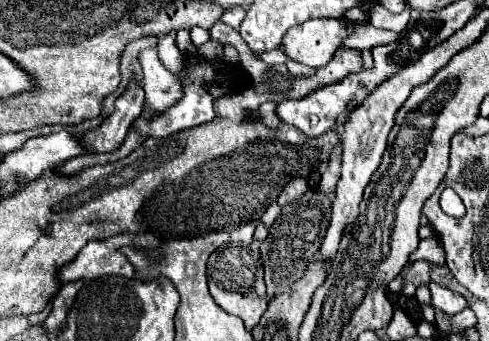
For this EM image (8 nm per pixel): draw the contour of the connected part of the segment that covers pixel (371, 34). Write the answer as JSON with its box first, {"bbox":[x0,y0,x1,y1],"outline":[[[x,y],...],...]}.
{"bbox":[342,23,398,49],"outline":[[[370,23],[366,25],[358,25],[354,29],[354,33],[342,43],[342,47],[348,47],[348,49],[372,49],[376,45],[382,45],[382,43],[390,43],[394,41],[398,35],[394,31],[384,31],[384,29],[376,29],[372,27]]]}

